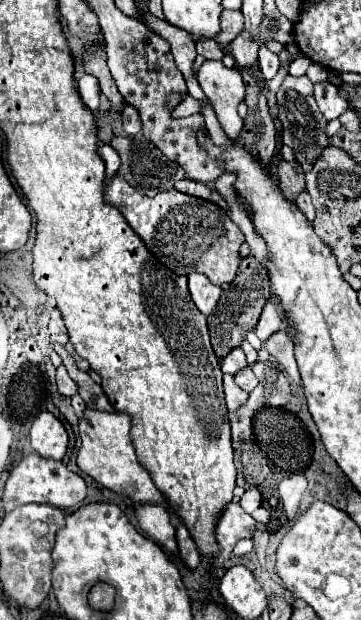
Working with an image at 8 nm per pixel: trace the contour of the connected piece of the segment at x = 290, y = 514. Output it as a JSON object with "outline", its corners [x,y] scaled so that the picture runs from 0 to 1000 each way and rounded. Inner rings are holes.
{"outline":[[[795,769],[773,779],[773,808],[784,815],[784,824],[789,824],[789,834],[795,840],[817,837],[817,831],[828,827],[828,811],[834,811],[834,802],[850,789],[850,773],[845,769]]]}

